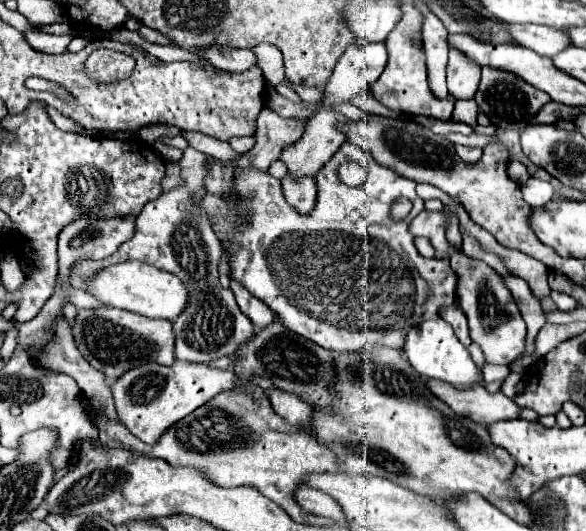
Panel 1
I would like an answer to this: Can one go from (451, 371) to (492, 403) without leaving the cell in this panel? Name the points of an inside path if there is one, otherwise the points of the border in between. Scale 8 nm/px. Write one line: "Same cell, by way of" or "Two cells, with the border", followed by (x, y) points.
Two cells, with the border (426, 379), (441, 380), (451, 384), (453, 387), (457, 387), (459, 390), (473, 387), (474, 384), (480, 382)

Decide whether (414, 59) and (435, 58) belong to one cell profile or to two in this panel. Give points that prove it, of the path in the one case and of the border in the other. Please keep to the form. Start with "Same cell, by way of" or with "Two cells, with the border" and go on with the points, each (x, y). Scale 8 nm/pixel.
Two cells, with the border (424, 54), (425, 63), (427, 66), (427, 79), (430, 90), (434, 93), (434, 96), (437, 96), (439, 99), (442, 100), (449, 98), (449, 94)

